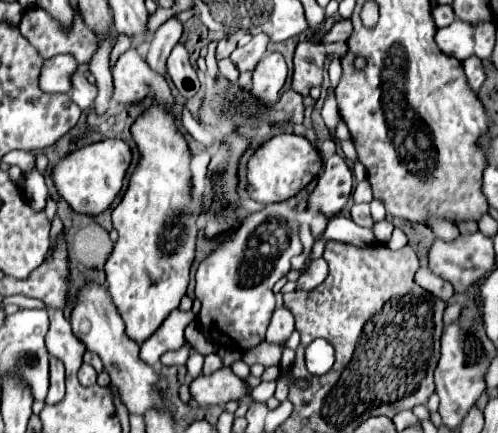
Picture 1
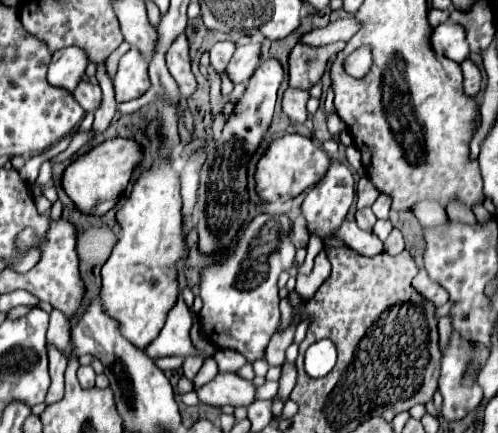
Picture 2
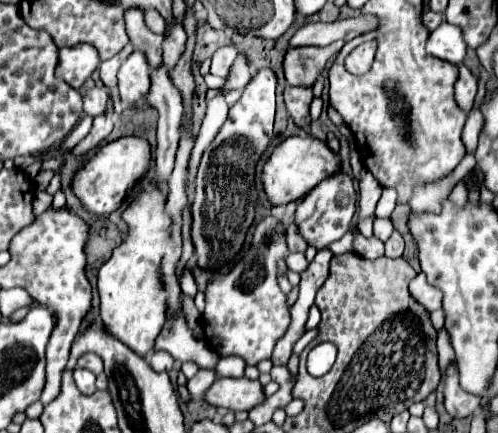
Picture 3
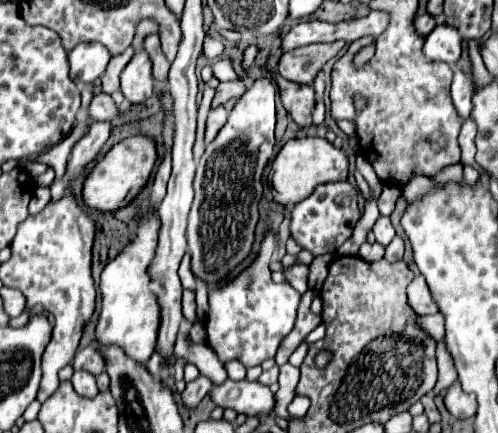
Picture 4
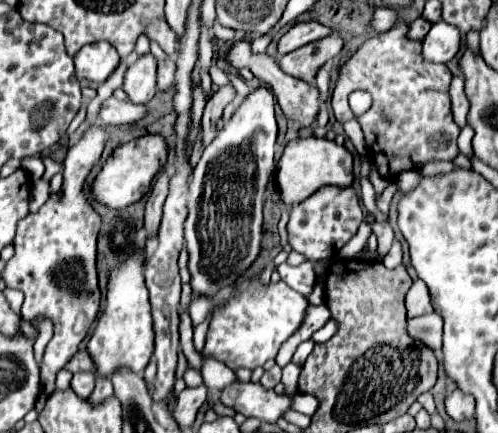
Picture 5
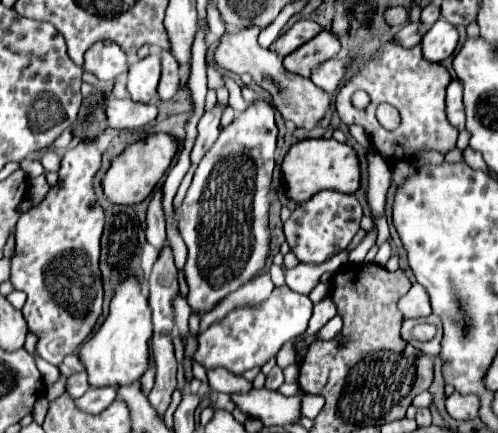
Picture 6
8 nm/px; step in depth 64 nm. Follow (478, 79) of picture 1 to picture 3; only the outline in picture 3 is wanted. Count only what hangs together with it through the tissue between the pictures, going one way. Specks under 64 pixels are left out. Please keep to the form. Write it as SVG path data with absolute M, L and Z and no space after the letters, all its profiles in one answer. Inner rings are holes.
M460 64L458 68L460 68L460 78L456 82L456 102L458 102L460 108L470 112L474 96L476 96L476 90L478 90L478 78L470 72L468 66Z

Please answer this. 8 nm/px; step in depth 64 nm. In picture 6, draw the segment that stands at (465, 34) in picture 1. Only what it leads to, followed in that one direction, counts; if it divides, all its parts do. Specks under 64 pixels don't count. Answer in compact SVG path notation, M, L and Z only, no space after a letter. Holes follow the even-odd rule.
M440 18L422 38L422 54L430 62L444 62L458 46L458 30Z

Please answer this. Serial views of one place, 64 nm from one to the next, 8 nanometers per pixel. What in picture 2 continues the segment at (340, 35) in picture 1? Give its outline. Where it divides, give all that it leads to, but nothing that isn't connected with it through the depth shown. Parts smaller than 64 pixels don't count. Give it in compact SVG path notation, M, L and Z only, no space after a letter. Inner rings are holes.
M346 16L342 20L336 20L336 22L330 22L326 28L318 28L318 30L312 30L308 32L306 36L302 36L300 42L308 42L312 46L324 46L324 44L332 44L332 42L338 42L338 40L344 40L348 42L354 34L356 34L356 20L354 16Z

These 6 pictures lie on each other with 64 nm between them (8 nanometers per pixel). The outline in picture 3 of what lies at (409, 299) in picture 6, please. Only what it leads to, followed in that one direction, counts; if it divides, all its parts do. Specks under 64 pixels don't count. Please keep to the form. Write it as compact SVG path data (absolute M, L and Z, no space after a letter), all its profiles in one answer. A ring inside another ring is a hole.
M420 272L412 282L410 282L410 292L412 296L430 312L442 308L442 292L434 288L432 284L426 282L426 274Z

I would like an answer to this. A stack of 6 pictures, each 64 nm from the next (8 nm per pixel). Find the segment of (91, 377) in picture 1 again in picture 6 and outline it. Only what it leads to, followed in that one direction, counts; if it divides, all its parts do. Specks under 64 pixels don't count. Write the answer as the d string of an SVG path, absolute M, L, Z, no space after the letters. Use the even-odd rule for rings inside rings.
M86 372L72 374L72 376L68 378L68 392L70 392L74 398L80 398L88 388L90 388L90 384L88 384L88 374L86 374Z

